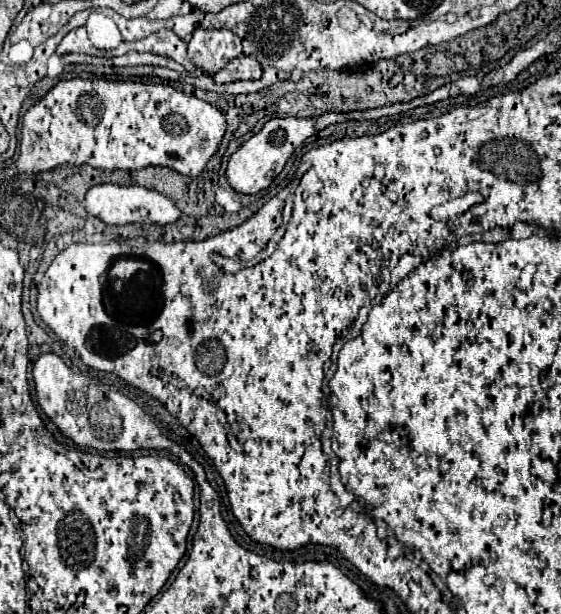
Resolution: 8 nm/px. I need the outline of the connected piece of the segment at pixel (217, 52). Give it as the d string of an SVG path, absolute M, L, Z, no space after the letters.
M196 29L188 43L190 61L208 75L218 73L238 55L242 55L242 41L228 29Z

